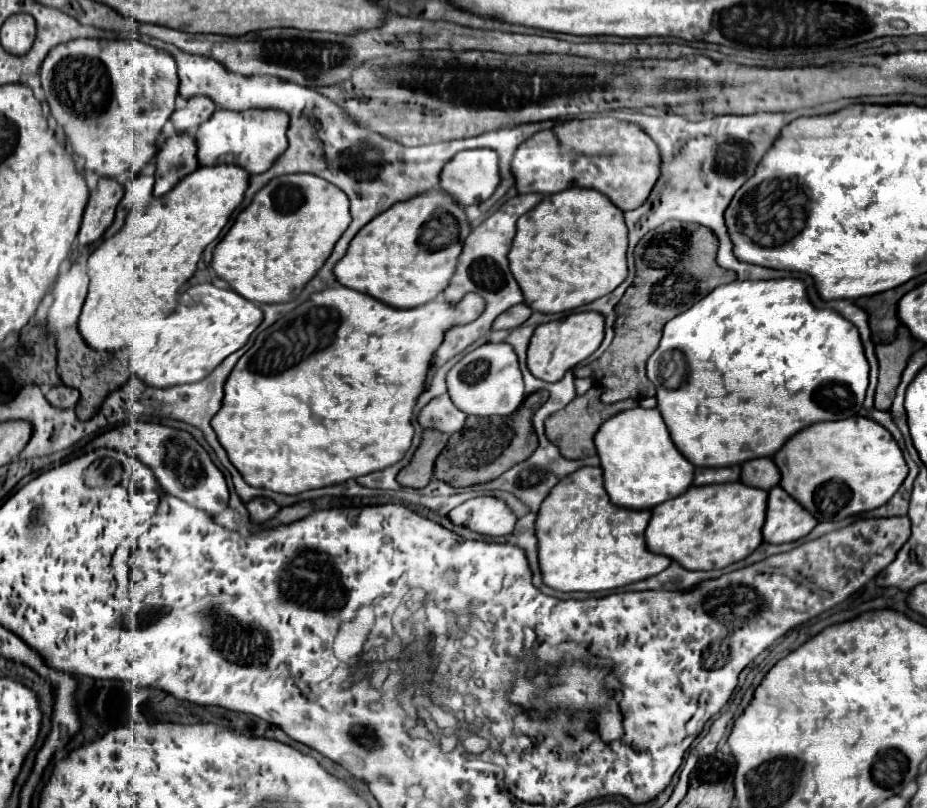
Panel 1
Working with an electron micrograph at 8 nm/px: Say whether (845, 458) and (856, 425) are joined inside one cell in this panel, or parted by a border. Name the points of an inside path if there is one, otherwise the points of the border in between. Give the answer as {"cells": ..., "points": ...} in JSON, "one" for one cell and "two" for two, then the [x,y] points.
{"cells":"one","points":[[844,440]]}

